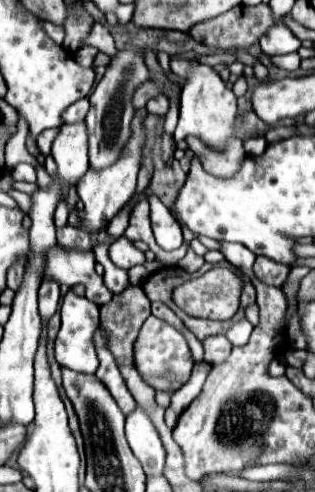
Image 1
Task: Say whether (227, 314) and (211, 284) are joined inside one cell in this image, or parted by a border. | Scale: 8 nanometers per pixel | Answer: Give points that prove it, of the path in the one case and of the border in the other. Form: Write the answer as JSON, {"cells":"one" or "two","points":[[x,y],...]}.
{"cells":"one","points":[[214,299]]}

